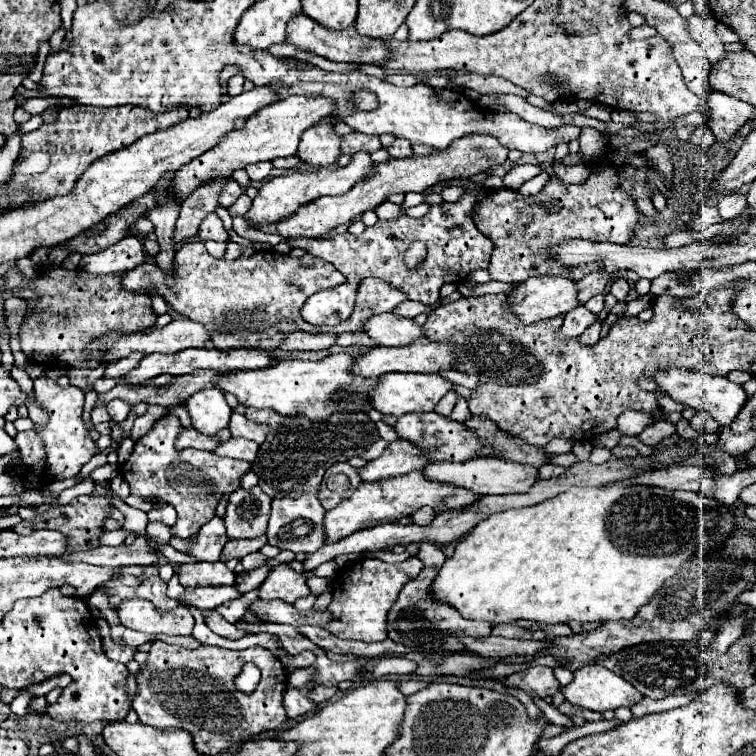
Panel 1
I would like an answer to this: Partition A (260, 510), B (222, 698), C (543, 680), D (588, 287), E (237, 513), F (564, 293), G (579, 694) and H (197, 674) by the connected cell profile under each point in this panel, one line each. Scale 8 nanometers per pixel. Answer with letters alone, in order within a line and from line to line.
A E
B H
C
D
F
G

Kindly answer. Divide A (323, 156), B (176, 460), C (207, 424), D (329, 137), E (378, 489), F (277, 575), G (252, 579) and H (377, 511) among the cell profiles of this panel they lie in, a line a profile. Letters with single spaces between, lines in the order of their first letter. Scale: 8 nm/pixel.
A D
B
C
E H
F
G

